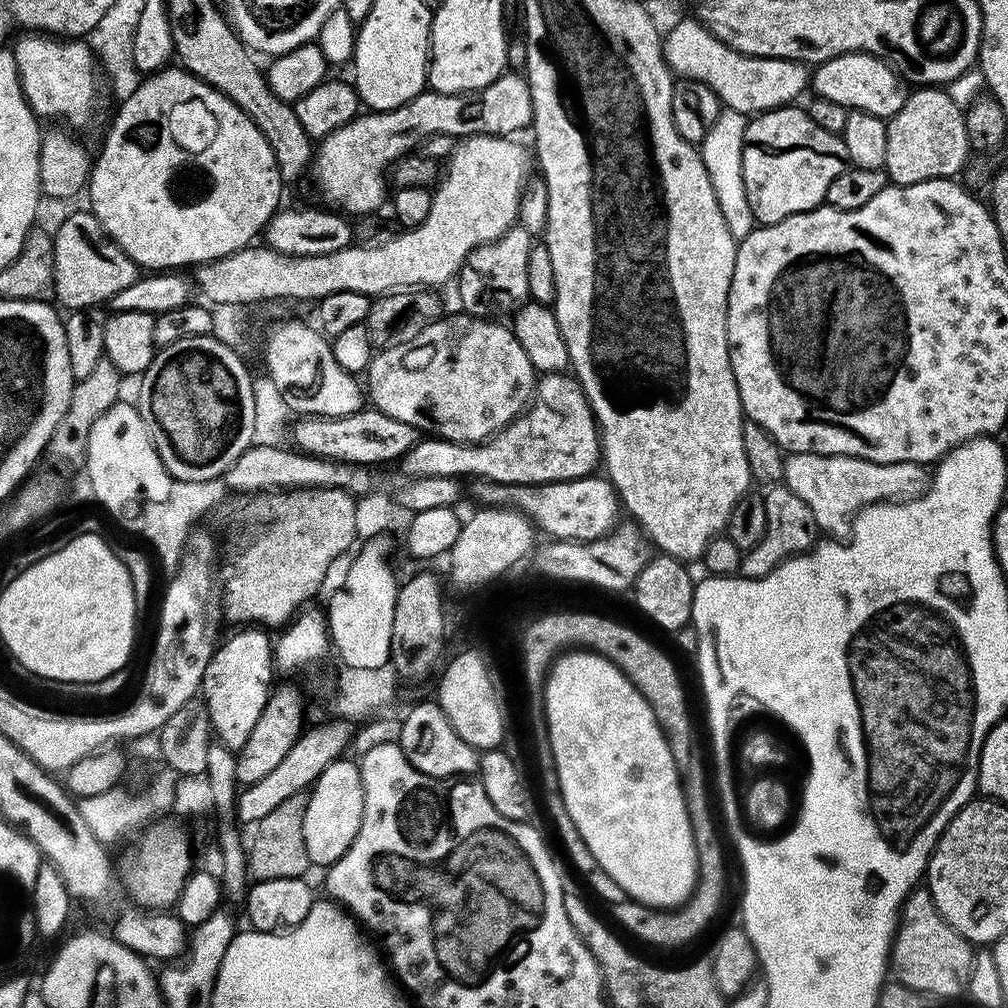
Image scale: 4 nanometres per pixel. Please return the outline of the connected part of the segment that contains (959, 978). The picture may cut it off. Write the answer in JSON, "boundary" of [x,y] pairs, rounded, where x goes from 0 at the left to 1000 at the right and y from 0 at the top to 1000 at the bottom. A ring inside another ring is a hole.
{"boundary":[[[920,880],[906,881],[897,893],[897,900],[893,902],[889,930],[885,932],[884,967],[892,975],[912,984],[920,984],[925,990],[948,988],[959,981],[965,947],[965,938],[954,927],[950,927],[950,923],[946,923],[946,919],[938,915],[938,911],[935,911]]]}

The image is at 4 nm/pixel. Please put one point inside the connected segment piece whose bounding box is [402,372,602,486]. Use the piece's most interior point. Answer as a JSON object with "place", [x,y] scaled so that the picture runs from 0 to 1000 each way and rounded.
{"place":[552,435]}

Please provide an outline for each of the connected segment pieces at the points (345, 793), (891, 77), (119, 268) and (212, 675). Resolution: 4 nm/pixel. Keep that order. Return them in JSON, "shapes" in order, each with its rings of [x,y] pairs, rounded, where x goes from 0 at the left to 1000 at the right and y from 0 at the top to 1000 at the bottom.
{"shapes":[[[[352,753],[332,754],[323,764],[317,766],[308,785],[305,787],[306,799],[300,815],[300,828],[304,831],[304,847],[311,858],[324,859],[335,855],[339,847],[351,835],[355,819],[359,819],[359,772],[357,759]]],[[[861,53],[828,56],[811,64],[804,77],[804,85],[809,94],[819,96],[844,110],[867,113],[876,119],[885,116],[895,107],[901,92],[900,82],[880,63]]],[[[90,209],[75,210],[67,214],[60,222],[60,227],[54,230],[54,280],[56,281],[57,299],[64,302],[64,307],[74,308],[76,306],[90,306],[99,304],[110,299],[117,288],[125,288],[137,277],[137,263],[127,255],[123,249],[116,244],[112,238],[103,230],[103,226],[97,220],[97,216]]],[[[242,621],[231,627],[234,628],[219,643],[217,640],[211,646],[204,661],[200,693],[206,701],[211,731],[226,742],[236,744],[244,740],[244,732],[248,732],[272,686],[272,639],[267,628],[258,621]]]]}

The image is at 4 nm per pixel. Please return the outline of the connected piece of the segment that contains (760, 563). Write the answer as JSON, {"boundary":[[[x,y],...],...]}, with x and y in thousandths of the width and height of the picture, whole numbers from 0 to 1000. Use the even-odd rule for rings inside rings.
{"boundary":[[[766,482],[757,489],[757,494],[760,502],[760,530],[756,538],[752,538],[752,542],[748,542],[734,553],[733,570],[739,571],[742,575],[751,575],[764,569],[785,552],[792,552],[795,548],[802,547],[812,536],[808,510],[804,510],[804,502],[800,502],[800,498],[796,498],[796,494],[788,490],[788,486],[777,482]]]}

